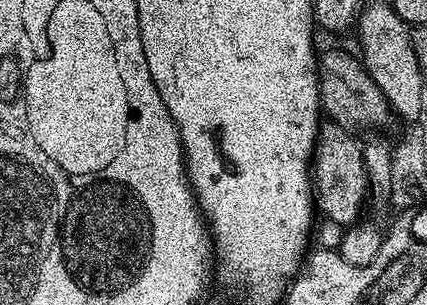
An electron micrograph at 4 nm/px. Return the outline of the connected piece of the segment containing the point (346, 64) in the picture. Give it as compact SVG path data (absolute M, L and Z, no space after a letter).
M326 50L317 55L318 67L318 101L321 109L330 117L329 121L340 130L359 132L358 130L374 130L392 118L390 105L386 97L376 88L376 84L368 76L366 67L357 57L354 58L346 50Z

